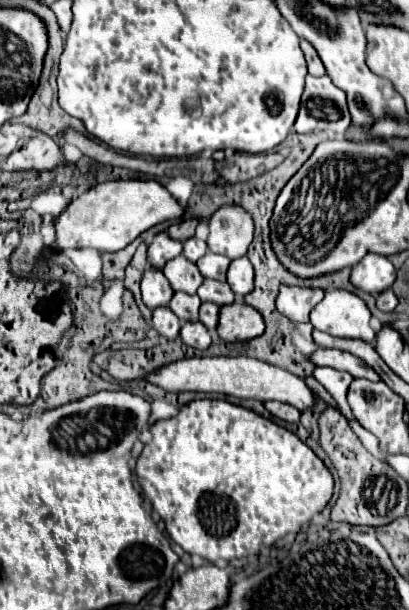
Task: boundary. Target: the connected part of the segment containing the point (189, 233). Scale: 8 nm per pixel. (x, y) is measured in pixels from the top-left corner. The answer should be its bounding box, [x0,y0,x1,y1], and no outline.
[168,218,198,242]

